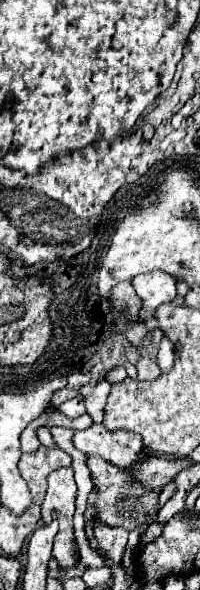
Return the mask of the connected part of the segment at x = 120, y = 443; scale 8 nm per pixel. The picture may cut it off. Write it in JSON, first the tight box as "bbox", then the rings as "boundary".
{"bbox":[72,425,142,469],"boundary":[[[92,425],[84,431],[76,431],[72,439],[74,447],[86,455],[98,455],[116,467],[130,469],[142,457],[142,441],[136,433],[110,431],[104,425]]]}

